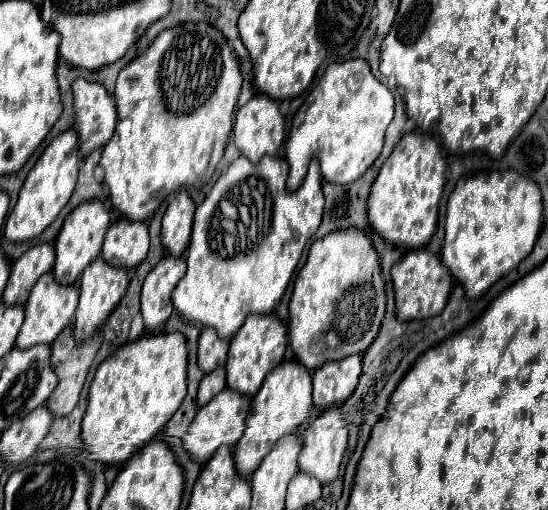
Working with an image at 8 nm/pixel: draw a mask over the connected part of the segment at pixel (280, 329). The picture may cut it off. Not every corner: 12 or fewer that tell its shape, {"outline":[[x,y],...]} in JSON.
{"outline":[[248,315],[230,339],[228,387],[254,397],[284,359],[288,327]]}

